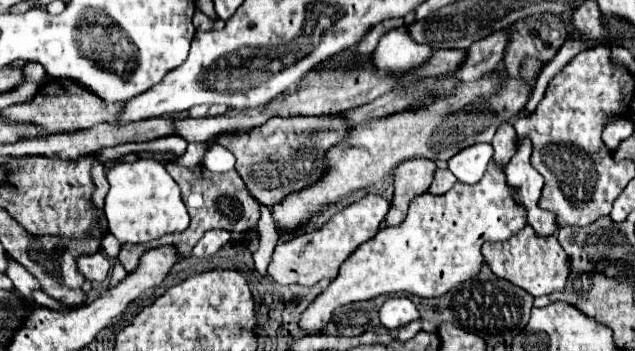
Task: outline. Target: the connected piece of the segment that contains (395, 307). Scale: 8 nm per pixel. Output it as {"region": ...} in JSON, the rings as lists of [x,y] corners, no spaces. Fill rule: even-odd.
{"region":[[[389,297],[385,305],[379,309],[379,317],[383,327],[397,329],[401,325],[421,319],[421,313],[409,297]]]}

